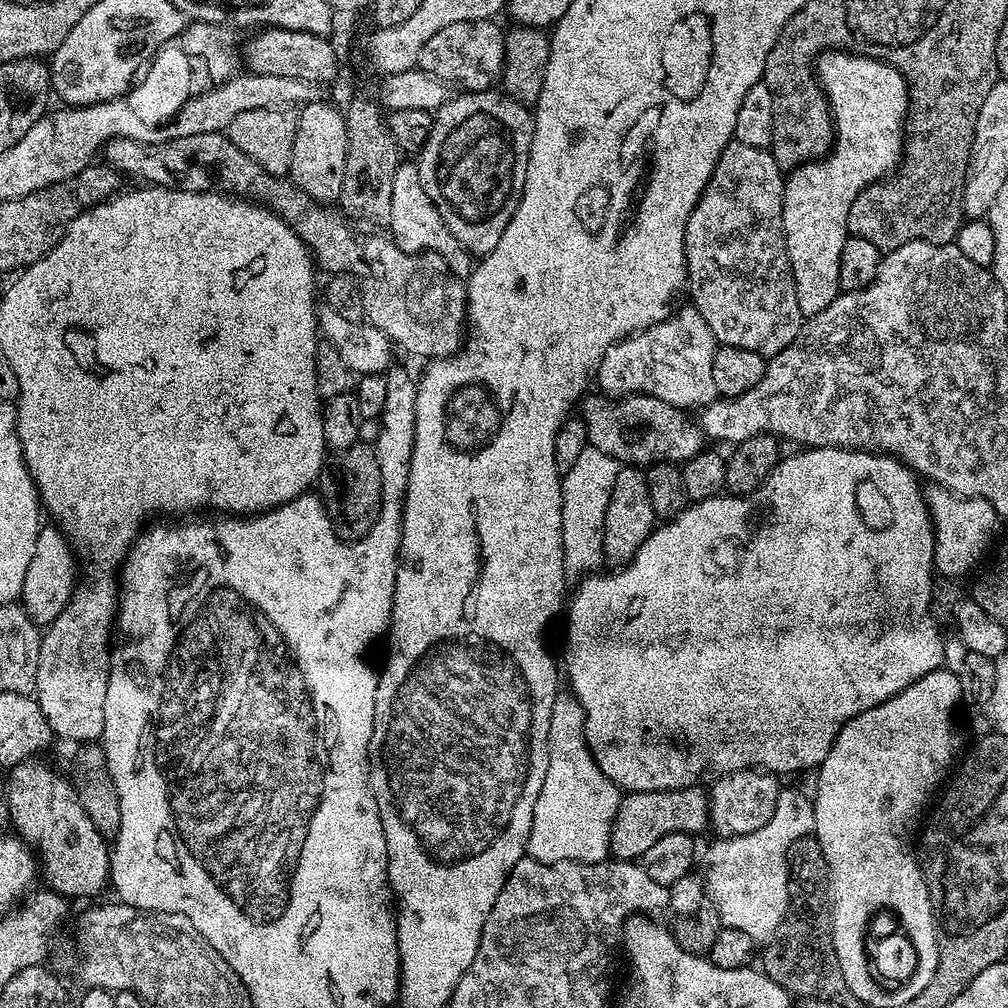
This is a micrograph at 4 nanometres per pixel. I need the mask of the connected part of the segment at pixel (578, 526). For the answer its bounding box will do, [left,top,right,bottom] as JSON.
[562,446,621,578]

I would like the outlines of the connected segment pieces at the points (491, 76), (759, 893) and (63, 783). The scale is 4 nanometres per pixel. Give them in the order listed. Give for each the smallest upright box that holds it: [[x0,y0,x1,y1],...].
[[419,20,504,92],[702,787,814,939],[7,758,112,898]]

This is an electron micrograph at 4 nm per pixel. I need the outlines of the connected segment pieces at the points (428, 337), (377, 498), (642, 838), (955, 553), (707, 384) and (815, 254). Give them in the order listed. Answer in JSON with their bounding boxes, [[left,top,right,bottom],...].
[[102,132,468,358],[318,442,385,542],[610,787,709,861],[924,486,998,578],[594,306,718,410],[782,50,910,317]]

